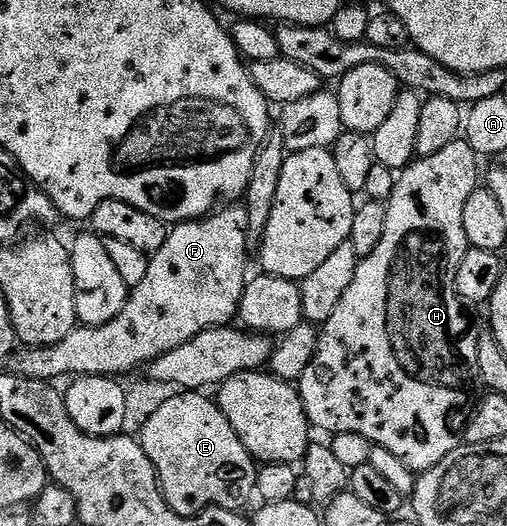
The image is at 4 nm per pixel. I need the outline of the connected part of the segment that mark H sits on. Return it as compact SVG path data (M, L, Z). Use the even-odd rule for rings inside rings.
M458 140L447 144L447 148L435 152L435 156L417 158L409 163L404 170L397 174L397 183L391 192L385 211L387 224L383 227L383 240L375 247L371 256L360 259L355 268L355 280L351 280L343 300L331 312L326 322L319 326L319 344L311 364L307 364L307 372L299 380L299 389L305 414L309 418L310 427L326 430L329 436L343 432L355 432L355 436L363 436L374 446L387 448L394 456L399 456L407 468L415 472L424 472L435 468L451 452L455 452L461 445L465 436L465 429L469 417L473 415L475 397L473 389L479 386L479 348L477 347L478 327L473 327L471 319L465 315L466 303L461 301L459 292L455 288L455 272L462 262L463 256L471 249L467 240L467 232L463 232L463 204L467 204L467 196L478 189L479 174L477 178L477 162L479 155L473 151L471 144Z

